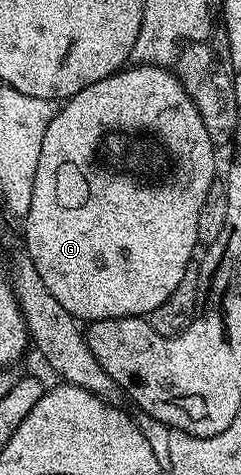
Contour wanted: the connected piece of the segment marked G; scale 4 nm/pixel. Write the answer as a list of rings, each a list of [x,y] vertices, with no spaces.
[[[151,62],[123,67],[121,70],[112,73],[108,78],[80,90],[80,94],[70,97],[55,111],[52,122],[48,126],[48,134],[44,134],[44,146],[40,146],[40,162],[36,165],[36,186],[32,186],[32,210],[28,210],[28,214],[24,218],[24,224],[26,224],[26,248],[24,248],[24,252],[36,266],[40,278],[44,278],[44,286],[48,286],[48,294],[52,294],[52,298],[56,298],[56,302],[60,302],[60,306],[64,306],[64,310],[68,310],[68,314],[72,314],[82,322],[115,320],[125,316],[149,317],[150,312],[156,310],[156,306],[160,306],[160,302],[164,302],[164,298],[168,298],[168,294],[172,294],[172,290],[176,290],[176,286],[180,286],[180,278],[184,278],[187,268],[191,267],[193,260],[190,259],[194,256],[194,247],[198,248],[200,244],[197,238],[197,222],[199,221],[202,203],[205,202],[210,188],[216,184],[216,178],[214,178],[216,145],[204,126],[204,118],[200,118],[200,110],[196,110],[192,98],[184,90],[184,86],[179,82],[177,75],[171,69],[169,72],[166,68],[157,68],[156,64]]]

